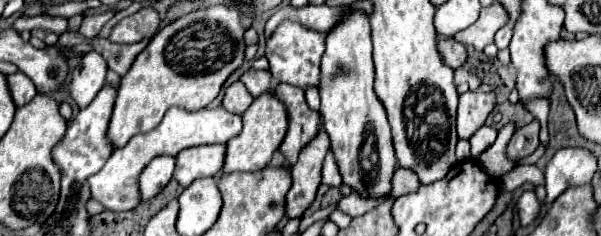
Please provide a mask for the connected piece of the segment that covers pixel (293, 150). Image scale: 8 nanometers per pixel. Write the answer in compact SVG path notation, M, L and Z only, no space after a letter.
M278 83L274 87L274 97L280 99L288 113L288 131L280 145L280 151L288 157L294 165L298 159L300 149L318 133L320 127L320 113L312 111L304 99L304 91L296 89L288 83Z

